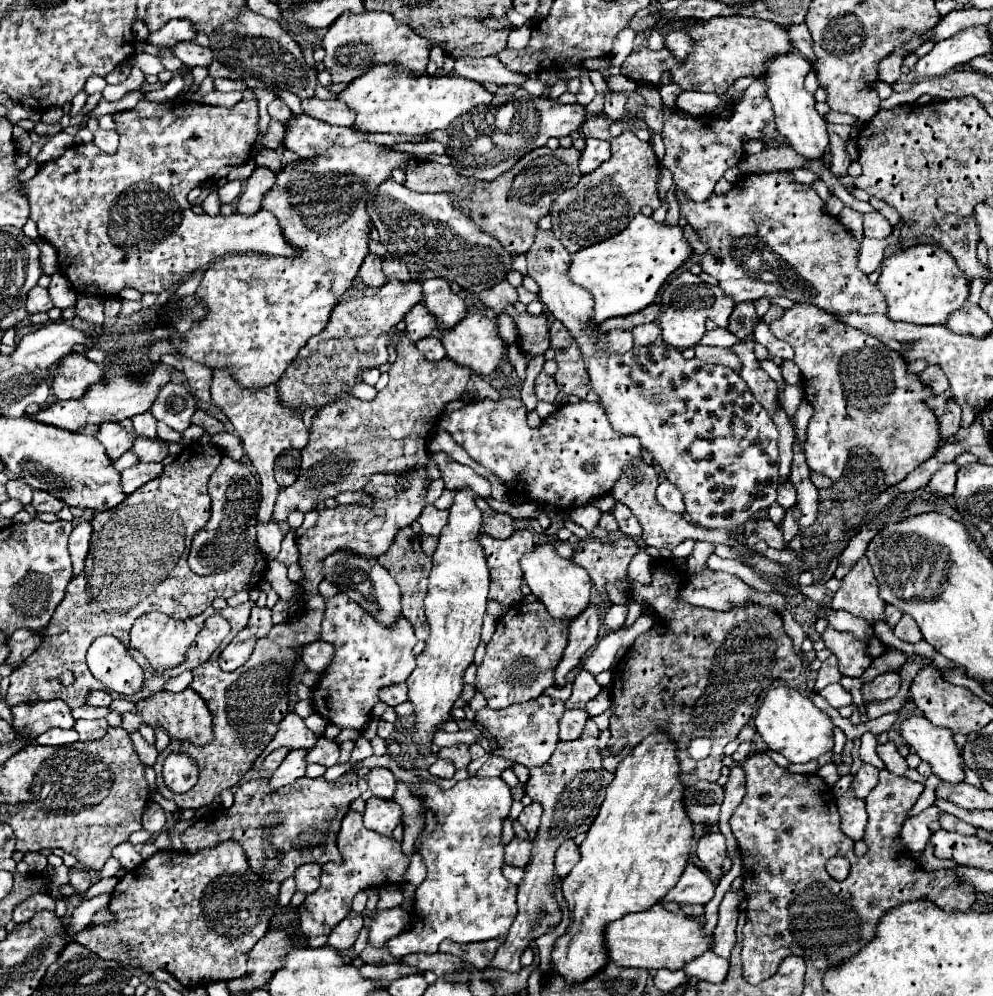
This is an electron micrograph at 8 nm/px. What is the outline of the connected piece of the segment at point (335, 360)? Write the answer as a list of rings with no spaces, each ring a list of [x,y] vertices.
[[[412,278],[408,286],[400,280],[392,280],[386,286],[378,288],[374,296],[352,296],[340,300],[334,306],[324,332],[310,338],[310,342],[300,350],[298,358],[278,380],[282,404],[292,408],[322,408],[328,402],[334,402],[348,394],[350,386],[362,382],[358,376],[360,372],[378,368],[380,364],[388,362],[388,332],[418,302],[422,302],[422,282],[416,278]]]

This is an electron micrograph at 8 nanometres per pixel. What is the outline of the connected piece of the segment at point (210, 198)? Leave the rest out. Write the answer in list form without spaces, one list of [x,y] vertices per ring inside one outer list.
[[[210,192],[208,196],[206,196],[206,200],[202,202],[202,208],[204,208],[204,212],[206,214],[218,214],[220,212],[220,198],[218,198],[218,192]]]

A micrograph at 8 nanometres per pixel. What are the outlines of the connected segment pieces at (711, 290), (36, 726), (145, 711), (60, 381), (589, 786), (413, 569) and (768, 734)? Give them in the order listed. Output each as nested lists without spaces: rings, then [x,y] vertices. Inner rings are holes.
[[[684,272],[678,278],[670,280],[660,294],[662,340],[674,348],[694,348],[704,336],[704,328],[708,320],[716,322],[720,328],[728,326],[728,318],[734,306],[736,302],[730,296],[726,296],[720,286],[710,286],[702,282],[698,276],[694,276],[692,272]]]
[[[48,700],[48,702],[22,702],[10,708],[14,716],[14,730],[26,732],[32,738],[46,732],[48,728],[72,728],[74,718],[72,710],[62,700]]]
[[[186,688],[184,692],[180,694],[172,694],[172,692],[158,692],[146,700],[140,700],[138,702],[138,708],[140,708],[140,714],[122,714],[122,728],[126,732],[136,732],[140,728],[142,722],[146,722],[148,726],[162,726],[166,728],[166,732],[170,734],[172,740],[186,740],[186,742],[194,742],[198,746],[202,744],[208,744],[212,740],[212,716],[210,716],[210,710],[206,708],[206,702],[190,688]]]
[[[84,354],[64,356],[52,378],[52,394],[60,400],[80,398],[90,384],[102,378],[102,368],[90,362]]]
[[[588,718],[584,732],[578,740],[558,742],[554,756],[546,764],[530,770],[526,794],[534,802],[542,804],[544,814],[538,828],[538,836],[532,840],[534,848],[532,848],[530,862],[524,868],[522,882],[518,884],[518,916],[508,932],[508,940],[500,944],[488,968],[520,972],[522,968],[520,954],[528,948],[528,944],[538,936],[546,934],[550,928],[558,926],[562,920],[560,904],[554,898],[554,854],[564,840],[588,832],[604,802],[606,788],[614,780],[614,774],[604,770],[602,766],[598,736],[600,736],[600,728]]]
[[[410,526],[402,528],[398,536],[394,538],[386,556],[378,558],[378,564],[384,566],[392,574],[392,578],[398,582],[402,590],[402,614],[406,618],[424,618],[424,596],[426,596],[428,576],[432,568],[432,558],[426,556],[420,548],[420,534],[416,534]]]
[[[778,686],[766,694],[754,718],[754,724],[768,748],[780,752],[790,762],[806,764],[834,748],[834,724],[830,716],[818,710],[810,702],[810,698],[802,696],[798,690],[792,690],[788,686]]]

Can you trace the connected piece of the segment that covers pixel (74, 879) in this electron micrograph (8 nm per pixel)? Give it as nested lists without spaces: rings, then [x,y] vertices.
[[[70,868],[70,884],[78,890],[78,894],[84,894],[92,884],[92,876],[86,868]]]

